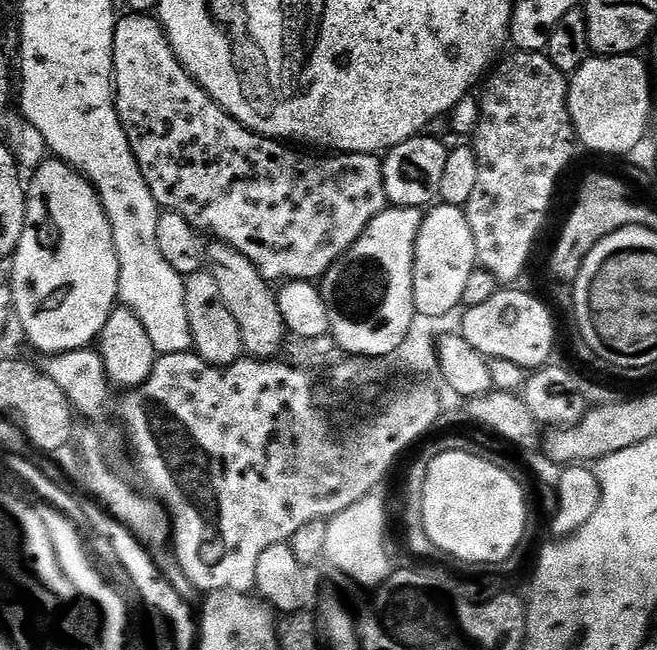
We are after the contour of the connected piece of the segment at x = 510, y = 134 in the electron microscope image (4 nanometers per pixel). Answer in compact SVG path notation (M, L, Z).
M516 50L511 54L513 56L509 60L501 59L491 69L483 85L484 93L478 96L480 117L476 131L470 137L470 146L478 158L478 183L470 202L463 207L470 222L470 234L474 234L477 265L494 274L496 281L504 286L515 285L516 279L527 270L532 247L552 208L556 183L578 149L576 131L568 109L569 77L560 72L544 52Z

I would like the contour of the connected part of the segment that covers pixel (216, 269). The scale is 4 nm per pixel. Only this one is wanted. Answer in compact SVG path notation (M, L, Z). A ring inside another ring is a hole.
M212 242L209 248L207 245L203 249L202 256L218 282L226 307L230 314L234 314L234 322L238 322L238 330L242 330L245 353L254 360L277 359L284 348L284 336L286 337L282 310L278 310L277 289L264 279L263 274L248 258L229 244Z

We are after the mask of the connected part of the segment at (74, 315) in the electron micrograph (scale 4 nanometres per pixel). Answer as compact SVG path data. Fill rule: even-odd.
M48 158L44 164L38 166L36 171L31 173L26 184L26 218L24 219L24 229L22 238L18 242L15 252L10 257L10 279L12 281L12 307L14 309L14 320L24 331L24 336L40 351L40 354L55 354L57 352L73 352L79 348L87 348L99 337L100 331L106 326L113 308L118 304L118 254L114 246L114 230L110 226L110 218L106 218L106 210L102 206L99 194L94 190L94 186L88 179L71 168L69 164L55 158Z

